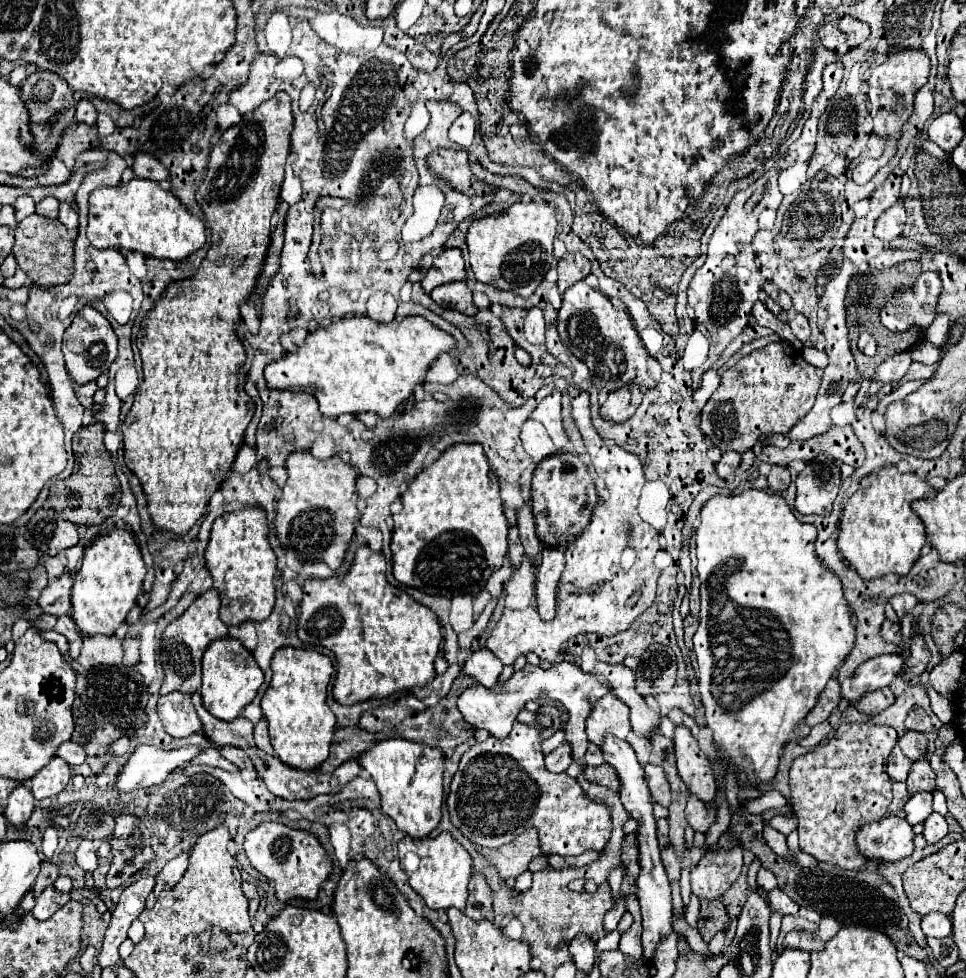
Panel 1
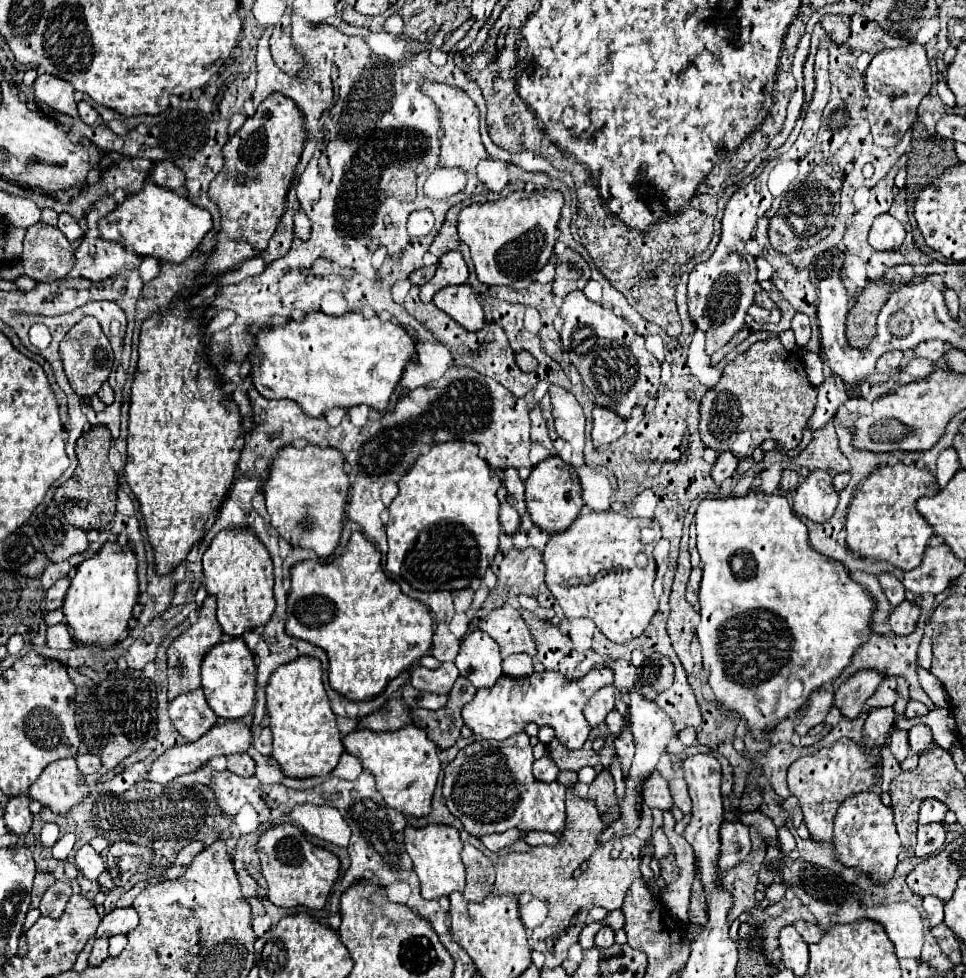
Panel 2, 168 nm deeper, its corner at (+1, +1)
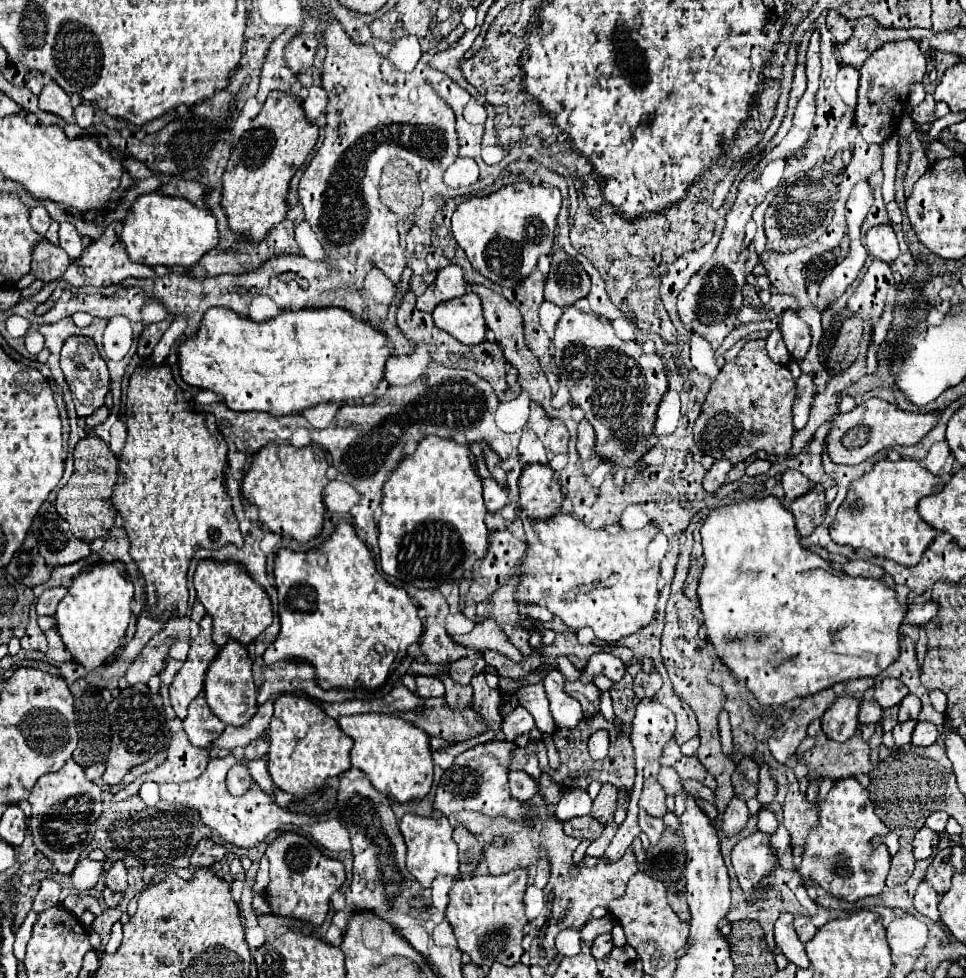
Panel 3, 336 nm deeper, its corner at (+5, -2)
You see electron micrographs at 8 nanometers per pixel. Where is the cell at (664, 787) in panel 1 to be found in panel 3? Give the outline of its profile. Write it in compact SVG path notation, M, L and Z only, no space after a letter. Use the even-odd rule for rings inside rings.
M651 778L651 780L647 780L643 784L639 806L643 810L647 810L647 814L657 816L657 818L663 818L667 814L667 808L665 808L665 792L663 792L663 788L659 786L659 782L655 778Z

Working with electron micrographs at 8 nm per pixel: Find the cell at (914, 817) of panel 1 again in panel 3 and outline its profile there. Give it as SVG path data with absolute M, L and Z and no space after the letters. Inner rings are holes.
M933 812L929 818L927 818L927 828L931 828L933 832L945 832L945 826L947 826L947 820L949 820L949 814L947 812Z

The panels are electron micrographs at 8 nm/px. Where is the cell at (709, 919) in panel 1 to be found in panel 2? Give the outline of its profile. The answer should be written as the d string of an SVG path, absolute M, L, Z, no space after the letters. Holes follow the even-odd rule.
M697 877L691 887L691 905L689 905L689 923L703 925L707 923L707 899L703 891L703 883Z

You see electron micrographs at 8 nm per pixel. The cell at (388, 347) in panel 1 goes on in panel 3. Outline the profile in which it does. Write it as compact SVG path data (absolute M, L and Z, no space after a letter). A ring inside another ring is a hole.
M209 308L195 336L179 344L179 370L187 384L215 392L231 410L255 410L273 416L287 416L321 402L343 404L365 400L383 380L383 368L389 356L391 348L387 338L377 328L355 322L353 316L341 308L279 312L275 318L265 322L253 322L229 308Z

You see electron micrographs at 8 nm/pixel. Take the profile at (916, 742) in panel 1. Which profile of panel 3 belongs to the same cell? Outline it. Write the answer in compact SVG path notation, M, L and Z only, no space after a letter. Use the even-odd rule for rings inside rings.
M917 722L913 732L913 744L915 746L931 746L939 738L939 730L931 722Z

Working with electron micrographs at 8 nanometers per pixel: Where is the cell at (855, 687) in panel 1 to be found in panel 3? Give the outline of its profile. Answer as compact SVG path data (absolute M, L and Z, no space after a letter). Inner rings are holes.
M837 698L821 718L821 730L835 742L845 742L857 732L857 712L861 698Z

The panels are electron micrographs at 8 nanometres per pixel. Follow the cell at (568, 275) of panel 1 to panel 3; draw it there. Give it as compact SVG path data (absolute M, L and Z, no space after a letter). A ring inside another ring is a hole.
M561 248L551 258L551 270L545 282L545 300L555 306L567 308L575 304L579 298L585 298L591 290L589 274L583 266Z

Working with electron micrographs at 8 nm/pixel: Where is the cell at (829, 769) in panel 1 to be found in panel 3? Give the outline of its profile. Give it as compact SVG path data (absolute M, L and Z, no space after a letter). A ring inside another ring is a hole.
M865 696L861 700L861 706L859 706L859 722L861 724L871 724L871 722L879 722L883 714L883 708L871 698L871 696Z

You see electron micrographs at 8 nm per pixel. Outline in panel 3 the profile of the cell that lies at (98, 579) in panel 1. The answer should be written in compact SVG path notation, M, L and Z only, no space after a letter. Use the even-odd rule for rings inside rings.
M97 564L73 580L67 596L57 606L55 620L65 648L85 670L95 670L115 656L131 620L131 600L133 584L113 564Z

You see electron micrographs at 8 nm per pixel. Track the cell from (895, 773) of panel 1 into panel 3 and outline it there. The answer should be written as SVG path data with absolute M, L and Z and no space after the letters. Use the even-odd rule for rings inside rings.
M907 720L907 722L899 722L893 728L893 736L895 736L895 744L897 746L903 746L903 744L909 744L911 742L911 734L913 734L915 724L917 724L915 720Z

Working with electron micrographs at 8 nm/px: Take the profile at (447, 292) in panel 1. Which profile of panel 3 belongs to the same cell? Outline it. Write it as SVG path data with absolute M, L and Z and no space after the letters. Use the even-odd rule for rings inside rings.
M473 292L439 304L433 310L433 320L437 328L449 332L461 344L477 346L485 340L487 326L481 310L481 300Z

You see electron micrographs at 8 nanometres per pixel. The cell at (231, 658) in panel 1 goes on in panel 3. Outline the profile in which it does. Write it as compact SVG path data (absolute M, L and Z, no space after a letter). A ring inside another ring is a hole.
M229 640L217 654L217 658L211 662L205 678L205 698L211 712L231 726L243 726L247 724L253 714L257 712L257 688L253 684L253 672L251 672L251 658L247 654L247 648L239 640Z

